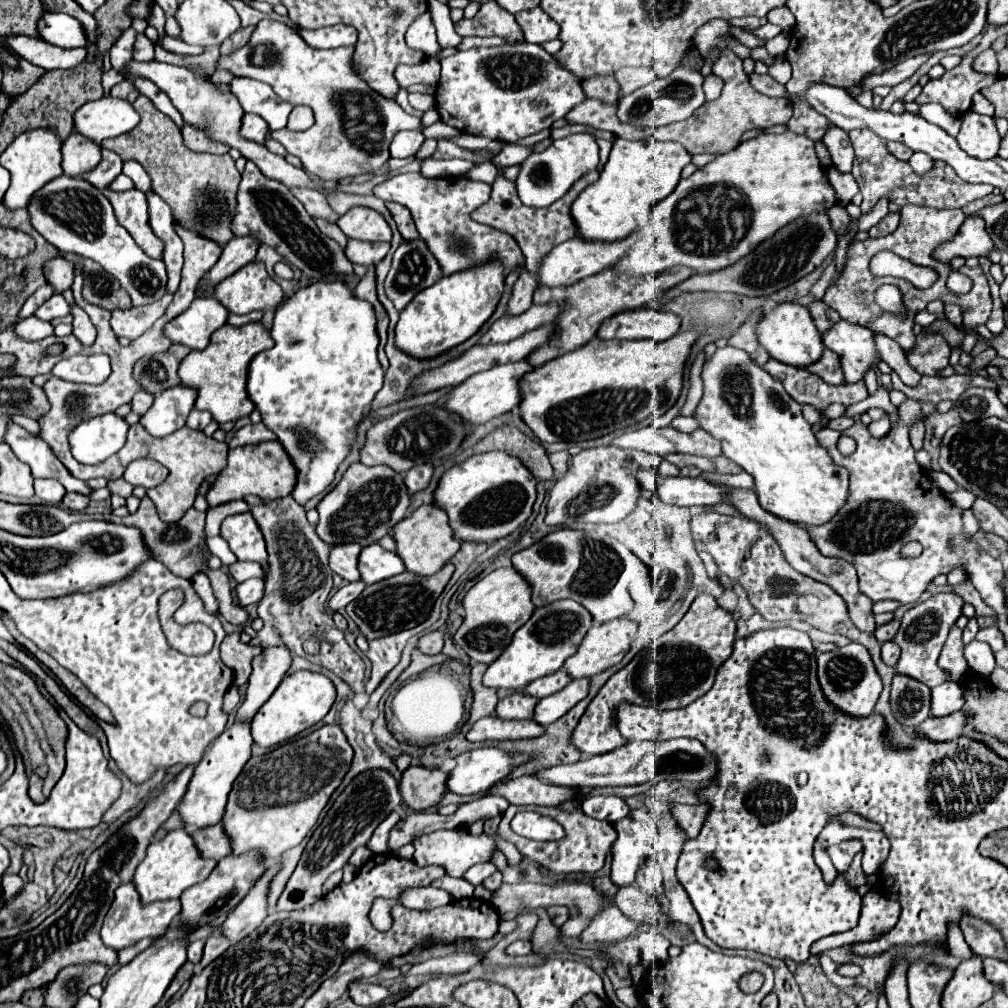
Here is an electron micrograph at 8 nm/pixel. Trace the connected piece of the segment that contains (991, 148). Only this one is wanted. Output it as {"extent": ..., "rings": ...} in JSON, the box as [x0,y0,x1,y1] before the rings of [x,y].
{"extent":[956,110,1000,160],"rings":[[[974,110],[962,116],[962,128],[956,140],[966,154],[980,160],[994,158],[1000,146],[1000,134],[994,120]]]}

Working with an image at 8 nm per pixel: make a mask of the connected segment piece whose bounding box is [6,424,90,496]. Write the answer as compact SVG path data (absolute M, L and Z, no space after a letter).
M10 424L6 442L14 450L14 454L30 466L34 478L56 478L68 492L78 492L86 496L90 494L90 490L86 490L86 482L74 478L40 436L32 436L18 424Z

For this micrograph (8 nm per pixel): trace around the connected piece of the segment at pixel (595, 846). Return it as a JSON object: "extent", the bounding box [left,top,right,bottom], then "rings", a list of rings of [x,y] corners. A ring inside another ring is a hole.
{"extent":[498,806,616,874],"rings":[[[512,806],[512,808],[508,808],[508,810],[504,812],[504,816],[502,816],[500,826],[498,826],[498,836],[500,836],[502,840],[512,842],[526,858],[538,862],[540,866],[548,868],[548,870],[554,872],[554,874],[570,874],[570,872],[594,874],[594,872],[598,872],[598,870],[604,866],[604,860],[606,860],[606,856],[608,856],[612,844],[616,842],[616,830],[614,830],[614,826],[610,826],[608,822],[600,822],[600,820],[596,820],[596,818],[588,818],[582,810],[576,810],[576,812],[572,812],[572,814],[566,814],[566,812],[558,810],[558,808],[540,808],[540,806],[536,806],[536,808],[534,808],[534,806]],[[520,810],[534,810],[534,812],[540,812],[540,814],[544,814],[544,816],[554,818],[556,822],[562,824],[566,836],[564,836],[562,840],[558,840],[558,842],[534,842],[534,840],[526,840],[526,838],[514,834],[514,832],[510,830],[510,820],[512,820],[512,818],[516,816],[516,812],[520,812]],[[552,852],[558,852],[558,860],[556,860],[556,862],[550,860],[550,854],[552,854]]]}

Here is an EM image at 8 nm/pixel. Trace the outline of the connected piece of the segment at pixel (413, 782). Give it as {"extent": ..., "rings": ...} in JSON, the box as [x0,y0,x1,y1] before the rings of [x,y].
{"extent":[400,764,448,811],"rings":[[[410,764],[400,778],[400,794],[405,804],[415,811],[426,810],[437,805],[446,792],[448,774],[442,770],[430,770],[424,766]]]}

